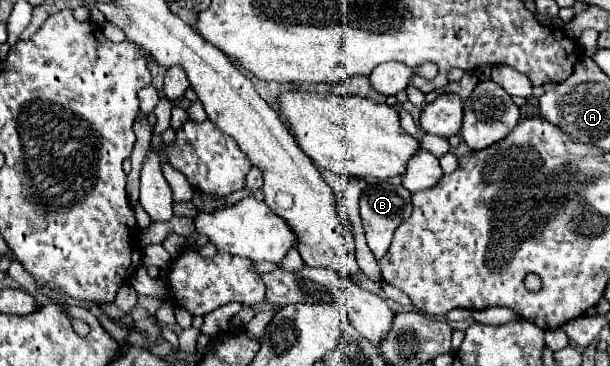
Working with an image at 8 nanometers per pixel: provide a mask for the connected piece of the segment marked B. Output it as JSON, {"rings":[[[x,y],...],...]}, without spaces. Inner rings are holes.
{"rings":[[[379,181],[379,183],[373,183],[367,189],[363,189],[363,193],[359,197],[359,207],[361,207],[361,219],[363,219],[367,245],[373,251],[373,255],[377,259],[381,259],[385,255],[385,251],[389,249],[393,231],[401,225],[405,215],[409,217],[411,193],[403,185],[395,185],[395,183],[389,183],[389,181]]]}

